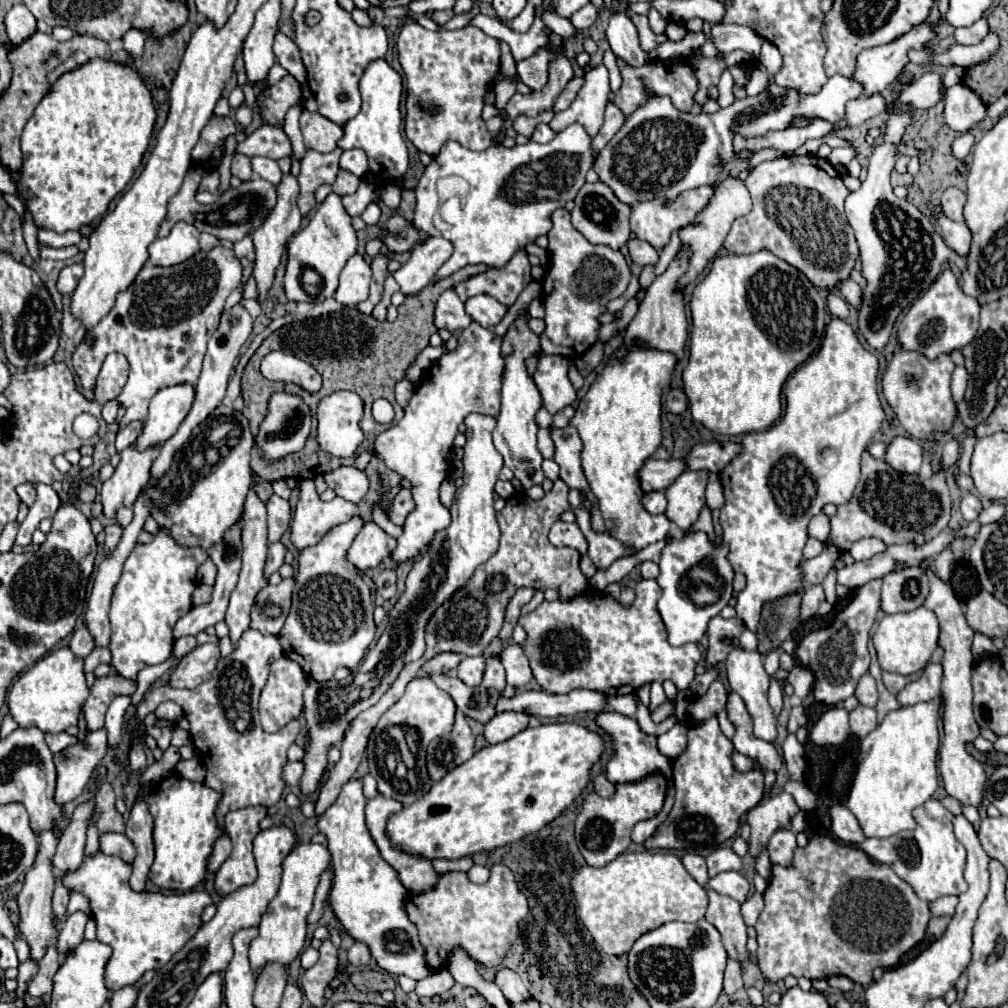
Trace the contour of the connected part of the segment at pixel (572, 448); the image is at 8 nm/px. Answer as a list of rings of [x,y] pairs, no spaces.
[[[552,428],[552,440],[556,444],[554,462],[560,466],[560,478],[570,486],[578,488],[580,492],[586,490],[586,478],[580,468],[580,454],[582,454],[582,440],[576,428]]]

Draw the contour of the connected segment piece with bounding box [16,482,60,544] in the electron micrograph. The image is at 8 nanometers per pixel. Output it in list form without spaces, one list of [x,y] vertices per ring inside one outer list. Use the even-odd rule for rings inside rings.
[[[34,482],[32,484],[36,490],[36,500],[30,506],[30,512],[26,516],[26,520],[20,524],[18,536],[16,536],[16,544],[30,544],[32,540],[32,532],[38,528],[40,520],[44,518],[52,518],[60,506],[60,498],[56,494],[56,490],[48,484],[40,484]]]

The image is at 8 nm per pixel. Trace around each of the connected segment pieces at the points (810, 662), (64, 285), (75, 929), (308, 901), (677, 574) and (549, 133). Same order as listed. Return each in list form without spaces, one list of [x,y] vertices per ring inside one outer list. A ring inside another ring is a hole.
[[[880,578],[860,586],[854,600],[836,616],[830,628],[812,632],[798,644],[796,658],[800,660],[802,666],[814,672],[812,694],[818,702],[828,706],[834,706],[836,702],[844,702],[846,698],[854,696],[858,680],[862,678],[862,674],[868,672],[868,664],[870,664],[868,634],[880,610],[880,588],[882,588]]]
[[[70,264],[70,266],[62,268],[62,272],[58,276],[58,284],[56,284],[58,286],[58,292],[60,294],[72,294],[82,274],[84,274],[82,264]]]
[[[74,912],[72,916],[68,916],[62,930],[58,932],[58,940],[56,940],[58,954],[68,956],[70,950],[74,950],[84,940],[84,926],[88,920],[90,916],[86,912]]]
[[[298,844],[282,862],[284,874],[282,884],[276,894],[276,898],[268,904],[266,914],[262,916],[262,922],[258,926],[260,934],[250,944],[250,964],[254,970],[254,976],[258,978],[264,966],[276,962],[288,968],[294,958],[302,952],[304,940],[306,940],[306,916],[312,910],[312,900],[316,886],[320,882],[320,874],[330,864],[330,852],[324,844]]]
[[[690,532],[682,538],[674,538],[666,544],[660,558],[660,576],[656,578],[662,596],[658,600],[658,610],[664,620],[668,642],[672,646],[682,646],[688,642],[698,644],[706,634],[706,626],[710,618],[718,616],[720,610],[732,598],[732,566],[726,560],[728,548],[710,544],[706,532]],[[692,568],[708,574],[706,570],[714,570],[714,588],[706,584],[702,578],[692,576]]]
[[[536,124],[532,140],[534,142],[550,142],[554,136],[556,136],[556,132],[548,124]]]

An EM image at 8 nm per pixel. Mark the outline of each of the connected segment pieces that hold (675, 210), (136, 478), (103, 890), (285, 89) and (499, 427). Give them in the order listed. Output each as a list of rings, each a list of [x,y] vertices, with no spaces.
[[[696,188],[692,192],[684,192],[684,196],[670,206],[660,204],[660,200],[638,204],[630,216],[632,232],[636,238],[646,240],[660,250],[670,242],[670,234],[674,230],[692,222],[696,210],[708,202],[708,196],[712,196],[712,188]]]
[[[154,444],[146,450],[138,450],[136,446],[126,448],[120,454],[120,464],[116,466],[116,472],[110,480],[102,484],[102,506],[104,514],[108,518],[114,518],[116,510],[120,506],[132,506],[144,486],[150,480],[150,468],[160,452],[160,446]]]
[[[96,856],[84,858],[78,872],[68,872],[64,884],[90,900],[92,918],[96,920],[98,940],[112,946],[112,958],[106,964],[106,986],[116,992],[134,984],[148,970],[158,970],[198,932],[202,910],[212,904],[210,894],[192,890],[184,894],[134,892],[128,884],[128,864],[122,858]]]
[[[286,74],[278,84],[268,86],[268,90],[264,90],[258,98],[256,104],[260,108],[260,116],[264,124],[270,126],[284,126],[284,116],[286,112],[302,102],[302,92],[300,92],[300,84],[294,76]]]
[[[518,316],[512,326],[508,328],[506,336],[502,338],[502,356],[504,356],[504,374],[502,374],[502,400],[500,400],[500,414],[494,428],[494,446],[504,456],[504,466],[508,466],[514,476],[522,482],[522,486],[530,488],[534,484],[542,484],[542,454],[536,446],[536,412],[542,406],[540,390],[536,382],[528,374],[526,360],[540,354],[540,340],[528,326],[528,316]]]

